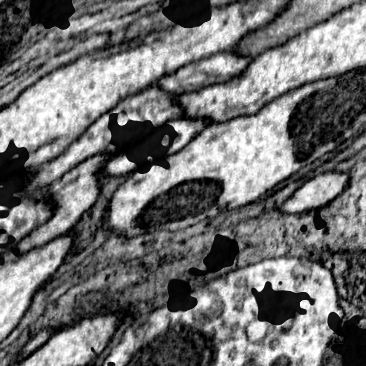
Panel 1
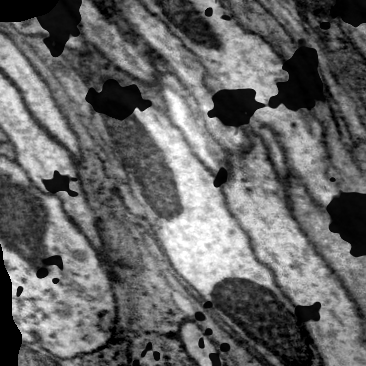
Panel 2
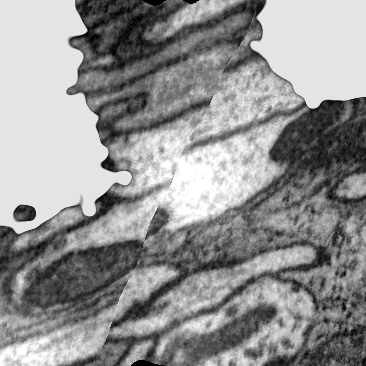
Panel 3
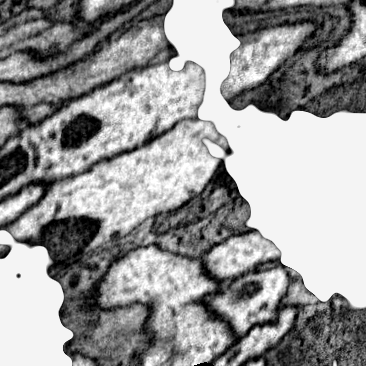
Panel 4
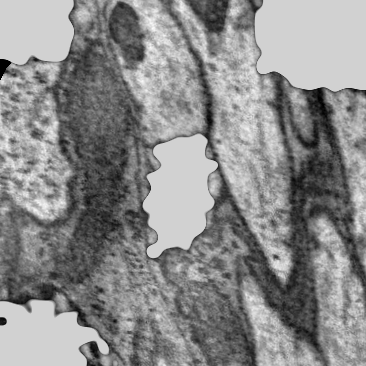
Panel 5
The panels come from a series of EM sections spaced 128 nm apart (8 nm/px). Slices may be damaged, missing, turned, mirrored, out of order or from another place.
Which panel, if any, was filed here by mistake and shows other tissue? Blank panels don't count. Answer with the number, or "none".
none

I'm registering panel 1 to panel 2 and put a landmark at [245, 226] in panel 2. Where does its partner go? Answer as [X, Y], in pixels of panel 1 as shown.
[219, 127]

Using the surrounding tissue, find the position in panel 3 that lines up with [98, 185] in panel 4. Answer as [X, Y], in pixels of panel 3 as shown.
[106, 229]

